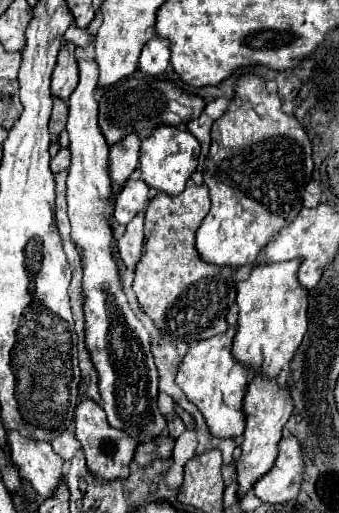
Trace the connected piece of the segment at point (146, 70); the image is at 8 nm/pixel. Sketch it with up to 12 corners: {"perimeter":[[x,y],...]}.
{"perimeter":[[151,38],[139,58],[149,76],[169,66],[169,42]]}

